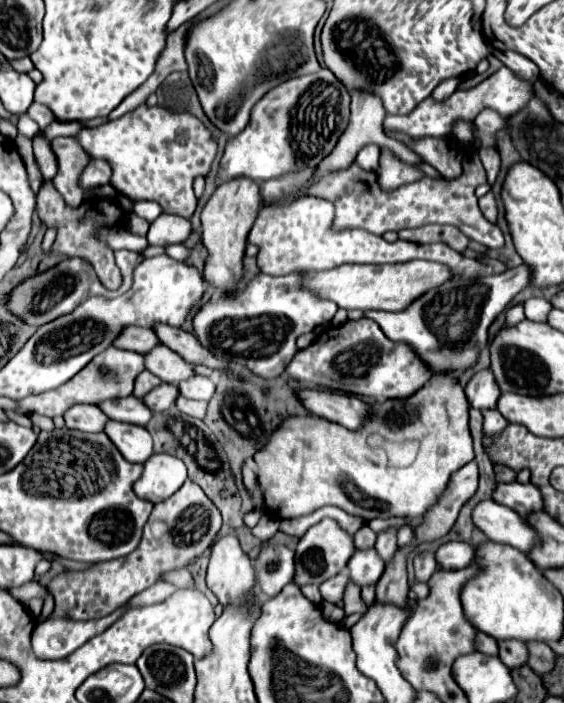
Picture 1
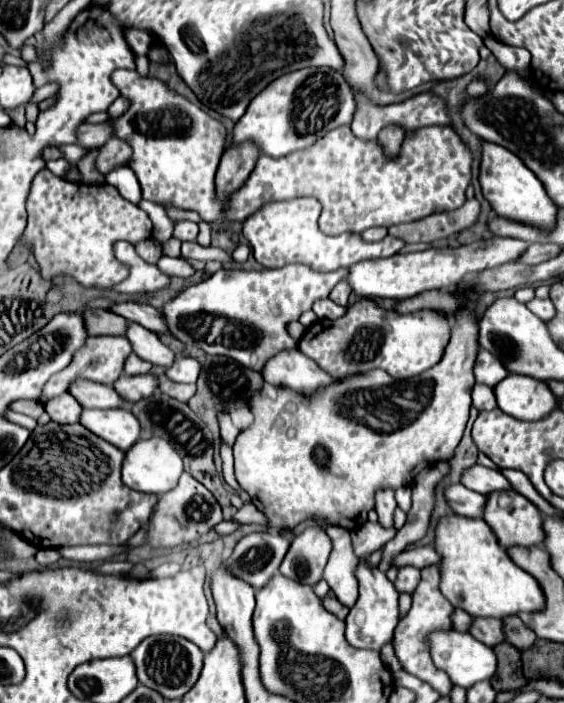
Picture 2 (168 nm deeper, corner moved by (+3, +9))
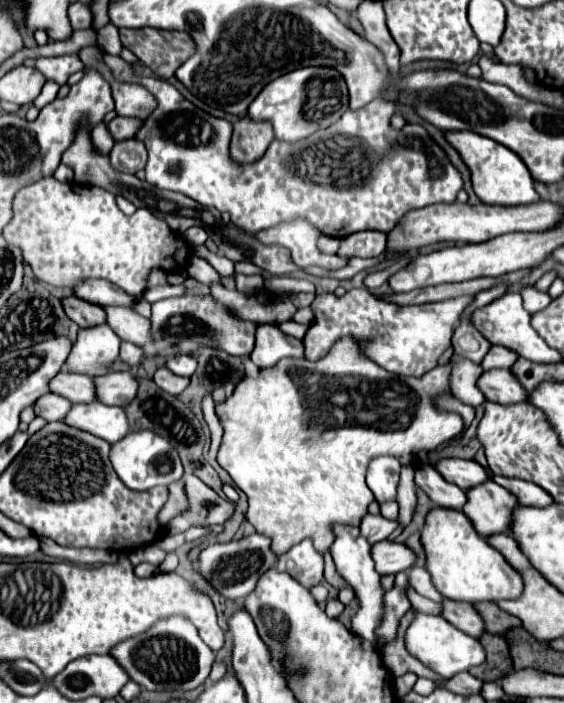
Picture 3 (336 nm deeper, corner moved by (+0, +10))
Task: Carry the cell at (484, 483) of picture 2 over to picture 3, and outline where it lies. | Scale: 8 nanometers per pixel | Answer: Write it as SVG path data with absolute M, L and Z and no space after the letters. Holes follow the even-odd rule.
M443 458L435 464L435 470L447 478L447 482L459 486L461 490L469 490L487 482L487 472L475 460L461 460L461 458Z

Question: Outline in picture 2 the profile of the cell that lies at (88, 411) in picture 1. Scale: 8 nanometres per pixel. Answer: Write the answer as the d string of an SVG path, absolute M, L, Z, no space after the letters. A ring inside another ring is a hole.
M64 393L60 397L54 397L54 399L46 401L44 403L44 409L52 417L52 421L62 423L62 425L64 423L78 423L80 421L80 415L82 415L80 403L70 393Z

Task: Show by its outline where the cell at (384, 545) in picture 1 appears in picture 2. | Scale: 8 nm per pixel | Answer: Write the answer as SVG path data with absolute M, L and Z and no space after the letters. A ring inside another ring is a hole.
M382 489L376 493L376 513L378 513L378 523L384 529L394 527L394 509L396 509L396 499L392 489Z

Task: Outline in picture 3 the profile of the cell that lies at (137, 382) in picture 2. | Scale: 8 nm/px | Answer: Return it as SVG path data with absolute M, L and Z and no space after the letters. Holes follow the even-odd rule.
M111 372L95 378L99 402L107 406L127 406L137 394L137 380L131 372Z

